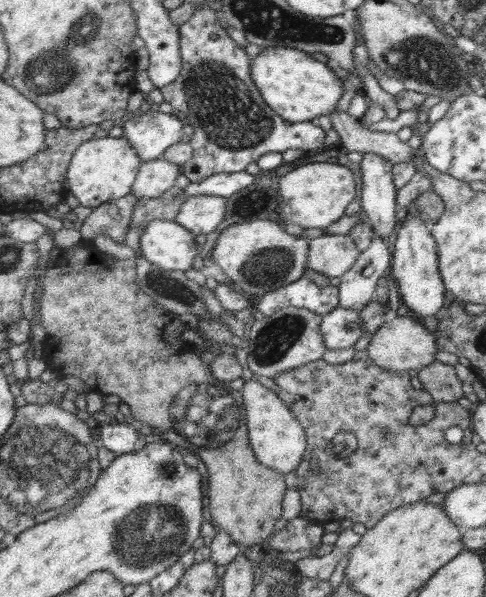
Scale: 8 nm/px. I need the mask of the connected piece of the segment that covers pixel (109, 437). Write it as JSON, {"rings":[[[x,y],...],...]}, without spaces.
{"rings":[[[132,423],[102,424],[97,440],[117,455],[136,451],[139,446],[138,431]]]}

